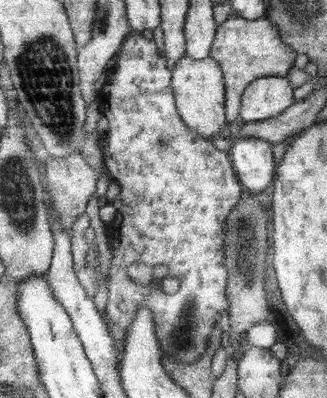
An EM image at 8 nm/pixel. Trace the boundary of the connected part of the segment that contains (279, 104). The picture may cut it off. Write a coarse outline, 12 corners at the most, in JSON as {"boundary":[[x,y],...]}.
{"boundary":[[263,77],[245,90],[246,123],[277,117],[294,103],[288,78]]}

